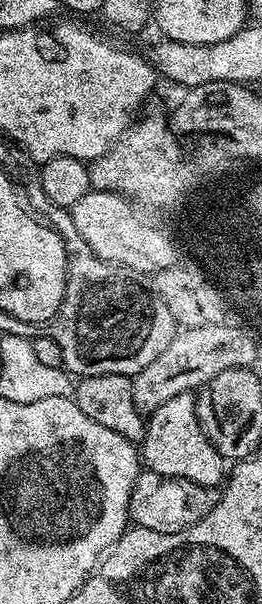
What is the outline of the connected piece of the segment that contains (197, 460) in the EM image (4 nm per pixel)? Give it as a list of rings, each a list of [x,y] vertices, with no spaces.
[[[192,392],[179,394],[171,398],[171,402],[163,402],[159,410],[148,413],[145,438],[139,444],[139,456],[150,472],[183,478],[207,488],[216,489],[227,476],[227,462],[219,450],[211,446],[207,434],[203,434],[203,426],[199,426],[197,398]]]

